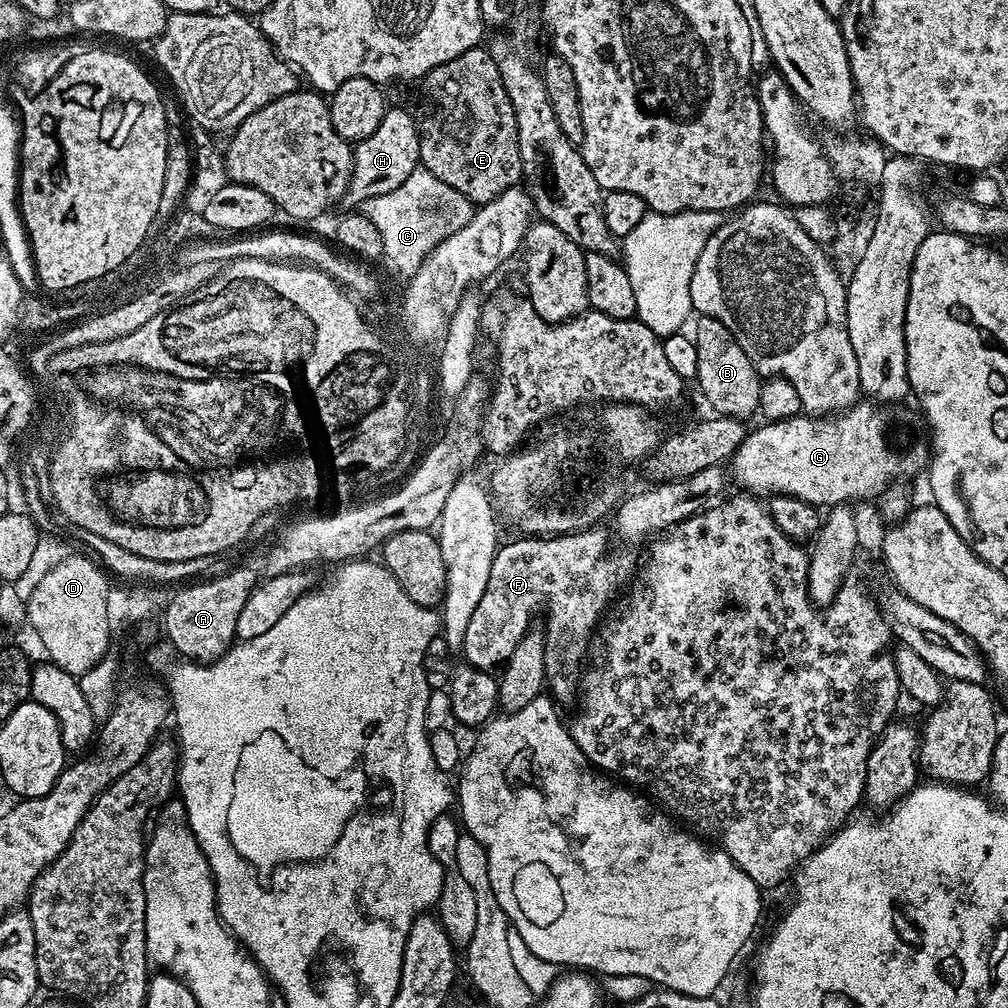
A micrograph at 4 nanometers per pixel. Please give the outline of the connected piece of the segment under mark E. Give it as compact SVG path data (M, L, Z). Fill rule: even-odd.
M487 47L450 58L424 75L419 84L420 113L414 117L420 135L420 164L430 174L476 206L490 202L521 179L522 165L514 158L509 141L504 141L504 128L514 124L512 103Z

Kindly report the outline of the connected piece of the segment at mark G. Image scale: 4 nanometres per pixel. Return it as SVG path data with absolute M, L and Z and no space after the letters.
M857 402L850 408L845 408L839 414L829 414L826 416L813 416L801 414L799 416L791 416L788 420L774 420L771 422L761 423L761 428L756 428L745 435L744 441L740 443L736 452L730 459L730 476L736 479L737 489L743 490L748 494L755 494L757 497L764 498L769 494L779 494L782 496L796 496L799 500L804 500L808 504L817 506L835 506L837 504L848 504L852 500L868 500L871 498L879 498L890 486L897 482L908 482L911 476L916 476L925 471L930 463L930 448L927 443L924 444L920 440L912 440L909 444L891 444L892 435L896 432L896 416L891 407L877 406L872 402Z

